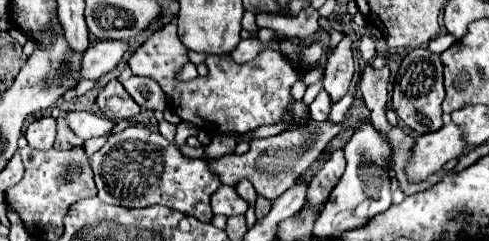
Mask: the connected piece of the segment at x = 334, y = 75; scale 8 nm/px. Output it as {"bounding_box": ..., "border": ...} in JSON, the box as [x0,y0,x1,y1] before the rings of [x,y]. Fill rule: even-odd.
{"bounding_box":[323,36,355,104],"border":[[[345,36],[337,48],[331,52],[327,70],[323,76],[323,88],[331,96],[331,104],[339,102],[351,84],[353,72],[355,72],[355,60],[353,60],[353,48],[351,48],[351,38]]]}

